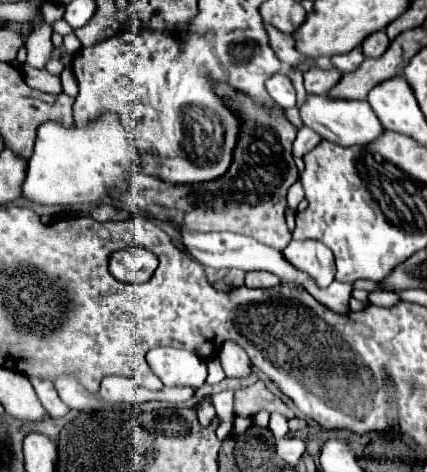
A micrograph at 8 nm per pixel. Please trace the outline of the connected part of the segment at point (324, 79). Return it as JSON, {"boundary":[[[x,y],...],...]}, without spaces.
{"boundary":[[[309,69],[305,71],[305,89],[309,93],[327,93],[329,89],[333,89],[337,85],[337,81],[341,79],[339,71],[325,71],[325,69]]]}

